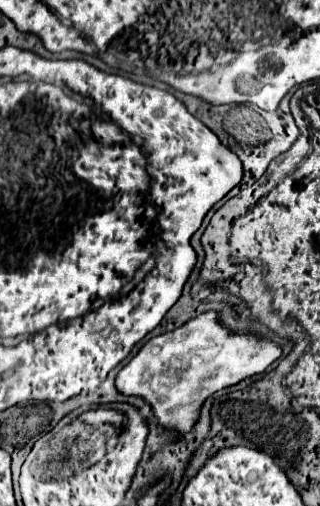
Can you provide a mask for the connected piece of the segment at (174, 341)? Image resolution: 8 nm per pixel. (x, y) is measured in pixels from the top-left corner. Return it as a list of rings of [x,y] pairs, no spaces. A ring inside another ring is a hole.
[[[202,313],[196,319],[188,321],[180,329],[172,333],[164,333],[156,337],[156,349],[148,349],[148,343],[136,353],[136,357],[124,365],[116,377],[116,387],[124,395],[142,395],[154,409],[154,415],[164,427],[174,427],[180,433],[186,433],[192,429],[198,417],[198,409],[204,403],[206,397],[216,393],[218,389],[224,389],[228,385],[236,385],[238,381],[264,373],[264,369],[280,357],[280,347],[270,341],[260,341],[252,337],[250,333],[236,333],[232,335],[228,329],[218,325],[216,313]]]

